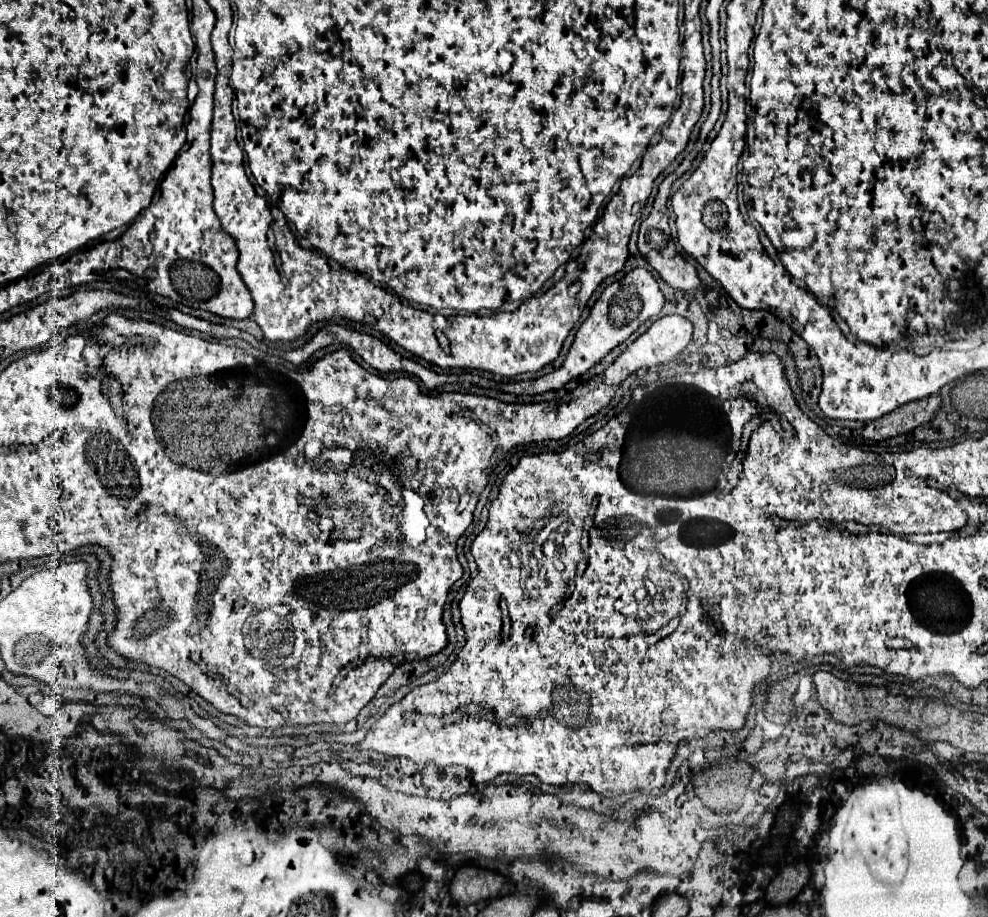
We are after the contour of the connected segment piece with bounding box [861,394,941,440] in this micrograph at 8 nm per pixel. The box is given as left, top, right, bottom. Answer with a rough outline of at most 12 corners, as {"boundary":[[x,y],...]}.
{"boundary":[[939,394],[905,404],[865,424],[869,440],[911,432],[929,422],[941,406]]}

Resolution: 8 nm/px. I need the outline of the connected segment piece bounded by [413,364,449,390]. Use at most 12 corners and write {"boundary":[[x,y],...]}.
{"boundary":[[421,364],[413,368],[429,390],[449,382],[449,376],[435,374]]}

